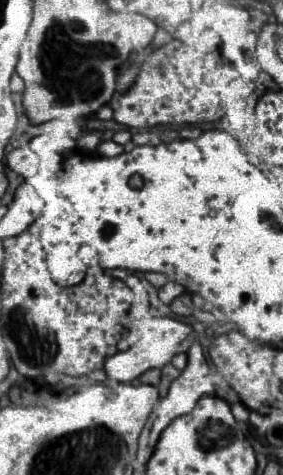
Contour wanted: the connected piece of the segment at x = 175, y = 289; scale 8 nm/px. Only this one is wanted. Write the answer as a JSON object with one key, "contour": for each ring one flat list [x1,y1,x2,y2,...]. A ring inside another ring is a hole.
{"contour":[[167,282,163,288,159,288,159,300,163,304,171,304,173,298,177,298,179,294,183,294,185,288,181,284,175,284,175,282]]}

